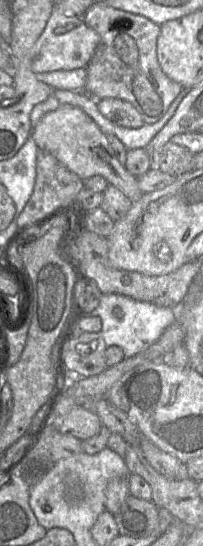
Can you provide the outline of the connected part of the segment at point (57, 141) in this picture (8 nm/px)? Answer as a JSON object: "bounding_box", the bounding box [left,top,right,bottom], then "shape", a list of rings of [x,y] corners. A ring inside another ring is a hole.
{"bounding_box":[31,105,143,203],"shape":[[[60,105],[55,111],[48,112],[34,127],[31,138],[40,150],[52,154],[82,180],[85,181],[92,176],[99,175],[105,178],[109,185],[121,190],[132,203],[142,197],[143,193],[138,186],[138,179],[119,162],[107,140],[107,135],[80,108]]]}

